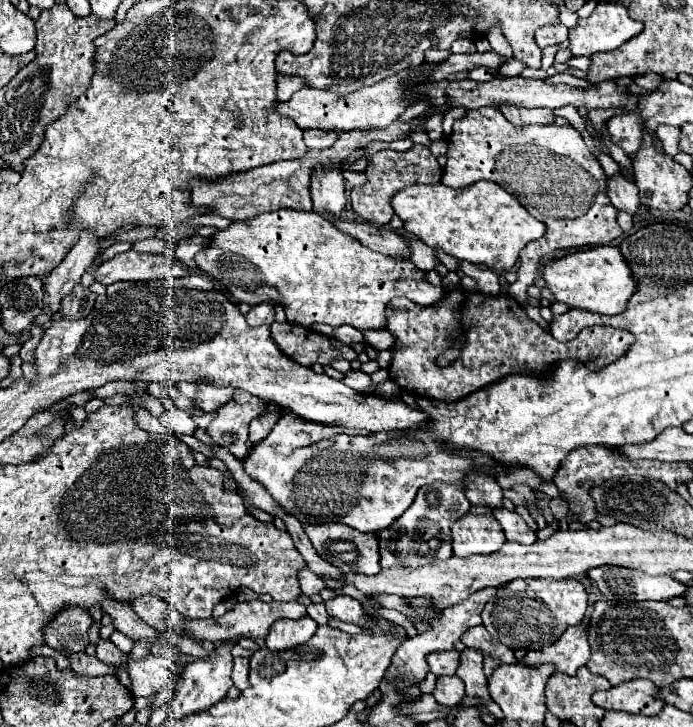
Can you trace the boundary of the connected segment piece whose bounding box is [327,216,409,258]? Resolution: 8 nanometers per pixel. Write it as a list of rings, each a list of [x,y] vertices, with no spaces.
[[[329,218],[327,220],[339,228],[345,234],[351,234],[355,240],[359,240],[363,246],[385,254],[385,256],[401,256],[401,258],[409,258],[409,248],[403,242],[403,238],[387,228],[369,224],[369,222],[351,222],[351,220],[341,220],[341,218]]]

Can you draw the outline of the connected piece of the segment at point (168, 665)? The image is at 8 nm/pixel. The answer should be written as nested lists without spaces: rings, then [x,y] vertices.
[[[147,656],[141,662],[127,658],[127,672],[133,680],[133,696],[151,696],[167,684],[177,684],[177,664],[167,656]]]

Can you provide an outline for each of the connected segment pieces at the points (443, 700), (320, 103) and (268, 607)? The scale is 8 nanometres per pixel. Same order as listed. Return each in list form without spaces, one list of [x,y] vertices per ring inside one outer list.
[[[439,676],[437,684],[435,684],[435,692],[433,698],[437,700],[437,704],[451,708],[453,704],[459,704],[463,698],[463,682],[457,676]]]
[[[403,70],[397,76],[391,76],[387,80],[381,80],[369,88],[361,88],[347,96],[337,96],[329,90],[315,90],[315,88],[303,88],[297,90],[291,100],[277,102],[275,112],[279,116],[291,118],[301,130],[307,128],[321,128],[327,132],[349,132],[349,130],[369,130],[369,128],[387,128],[393,120],[397,120],[409,102],[399,102],[403,94],[411,94],[413,88],[403,88],[403,78],[407,78],[411,70]]]
[[[247,600],[247,602],[237,602],[233,606],[233,610],[225,612],[221,618],[213,620],[213,618],[207,618],[207,620],[191,620],[187,618],[187,628],[189,628],[189,634],[191,638],[195,640],[211,640],[215,644],[223,644],[223,642],[229,642],[229,640],[235,640],[237,636],[245,636],[245,638],[265,638],[269,634],[269,628],[275,620],[279,618],[301,618],[305,616],[307,610],[303,604],[299,602],[261,602],[261,600]]]

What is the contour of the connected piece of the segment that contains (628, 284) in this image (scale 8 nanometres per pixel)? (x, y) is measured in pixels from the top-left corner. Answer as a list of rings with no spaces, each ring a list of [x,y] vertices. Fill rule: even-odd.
[[[607,244],[577,250],[563,258],[547,260],[541,268],[541,276],[547,288],[553,292],[555,300],[565,302],[569,308],[579,308],[587,312],[619,314],[625,310],[627,300],[635,292],[635,280],[631,278],[631,270],[627,270],[619,248]]]

